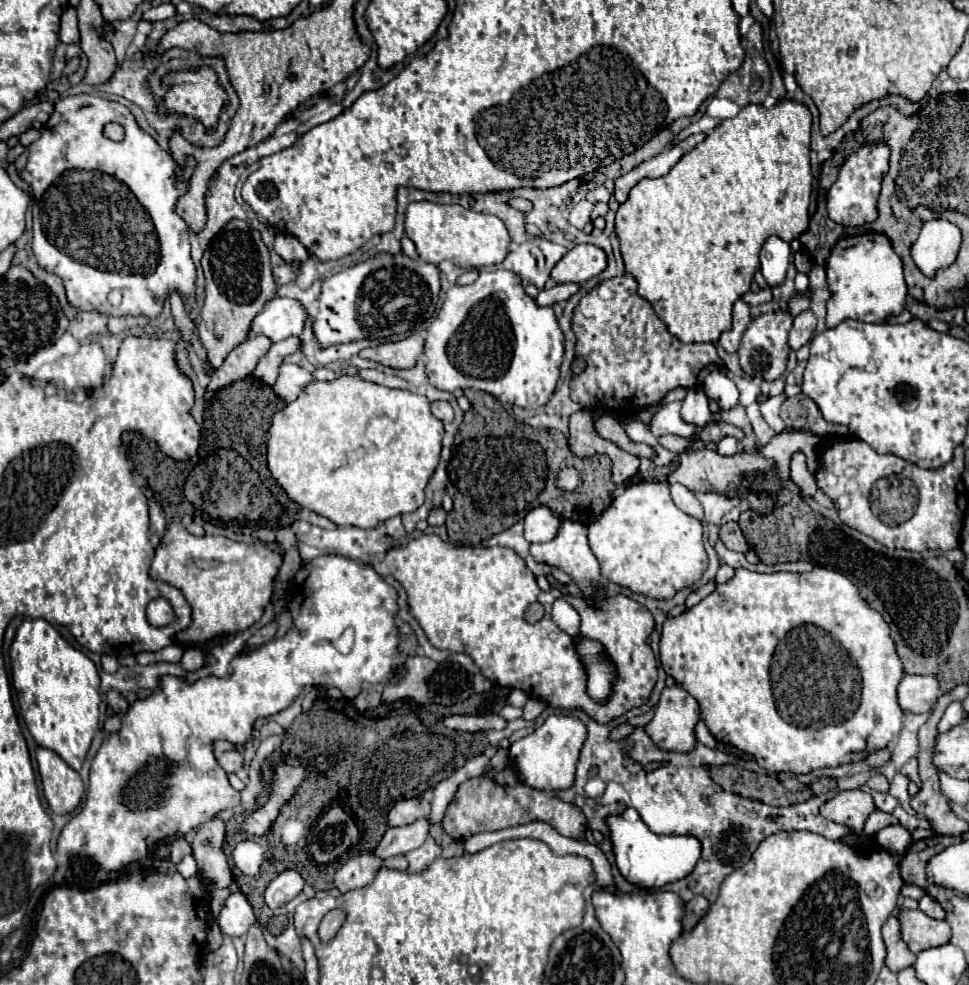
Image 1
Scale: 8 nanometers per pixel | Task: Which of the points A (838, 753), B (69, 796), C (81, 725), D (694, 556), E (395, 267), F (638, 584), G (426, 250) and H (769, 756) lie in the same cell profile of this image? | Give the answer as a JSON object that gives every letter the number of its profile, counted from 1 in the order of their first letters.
{"A":1,"B":2,"C":3,"D":4,"E":5,"F":4,"G":6,"H":1}

